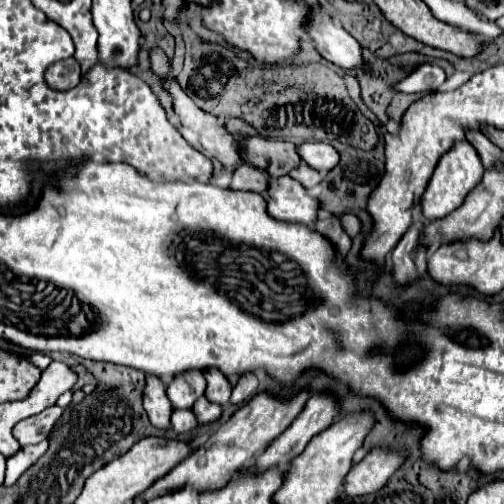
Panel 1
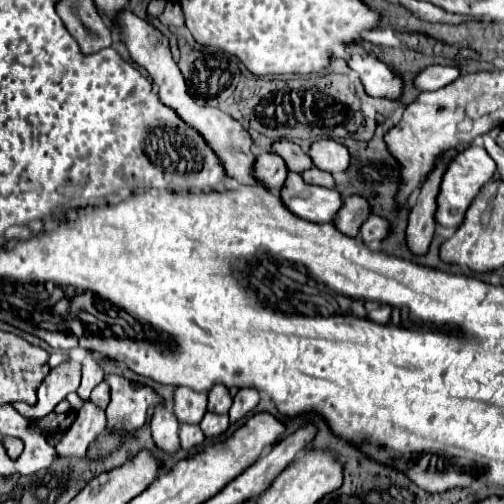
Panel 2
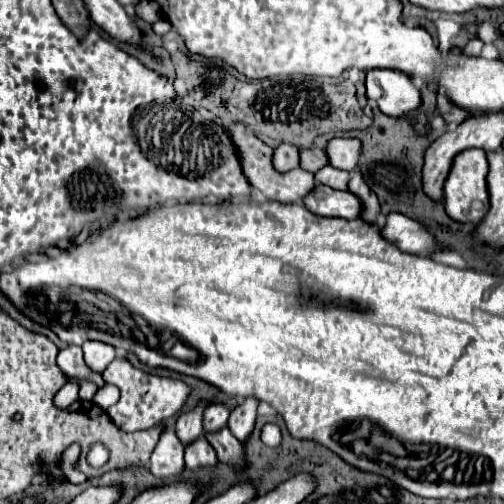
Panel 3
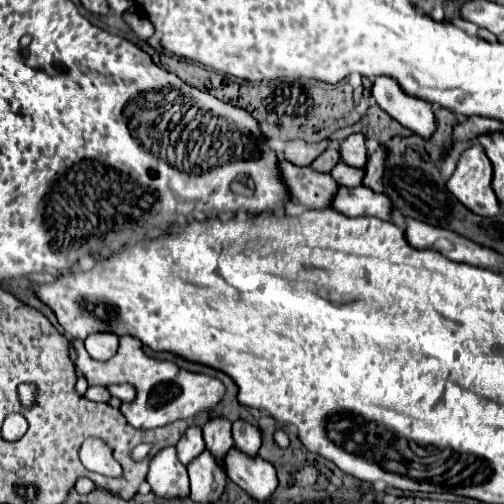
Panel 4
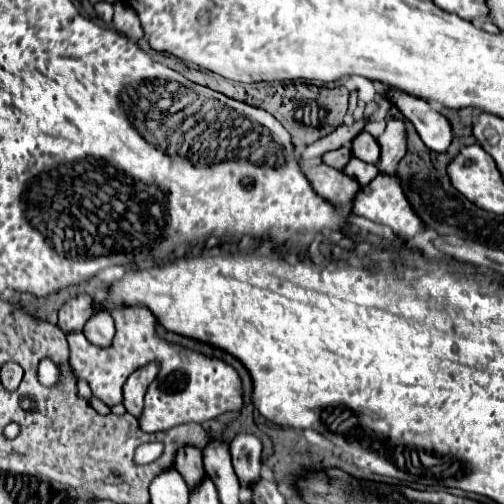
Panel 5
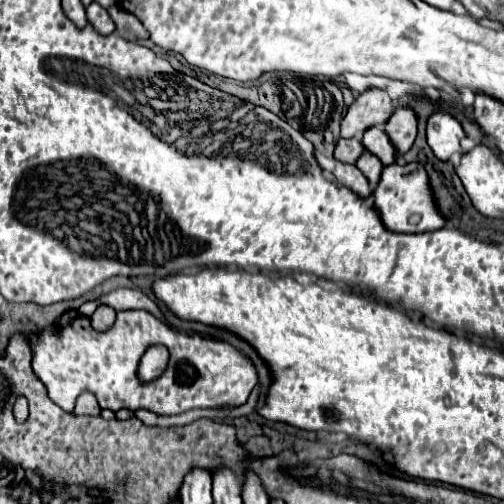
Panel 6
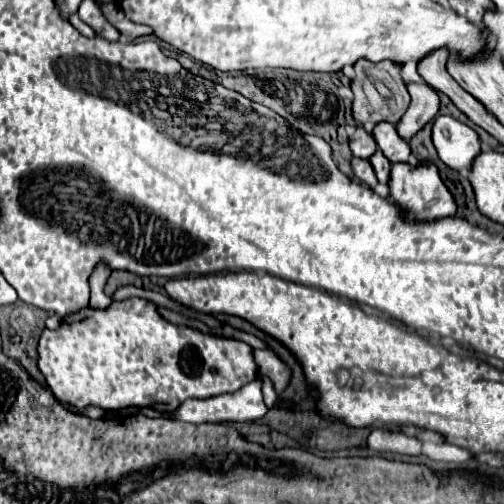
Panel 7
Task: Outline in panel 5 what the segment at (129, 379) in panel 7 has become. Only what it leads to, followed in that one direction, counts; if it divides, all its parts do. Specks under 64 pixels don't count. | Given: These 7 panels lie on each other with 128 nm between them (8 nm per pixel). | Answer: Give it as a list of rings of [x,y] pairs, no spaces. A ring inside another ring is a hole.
[[[116,308],[114,322],[116,336],[110,348],[92,346],[84,334],[68,334],[70,366],[78,378],[84,378],[90,384],[100,400],[114,406],[122,402],[122,386],[128,376],[134,370],[156,362],[160,372],[146,390],[144,410],[138,418],[144,432],[162,432],[184,422],[204,422],[218,414],[242,408],[242,388],[236,370],[218,358],[208,358],[160,340],[156,336],[156,320],[146,308]],[[46,358],[46,360],[40,362],[38,380],[40,380],[40,384],[44,384],[44,386],[54,386],[54,384],[56,384],[56,380],[58,380],[58,368],[54,366],[52,360]]]

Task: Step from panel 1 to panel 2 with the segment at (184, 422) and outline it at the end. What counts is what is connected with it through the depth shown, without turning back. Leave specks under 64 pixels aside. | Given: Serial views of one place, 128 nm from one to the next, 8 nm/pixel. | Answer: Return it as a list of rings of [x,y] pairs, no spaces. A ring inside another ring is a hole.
[[[180,424],[180,444],[182,444],[184,450],[200,446],[202,442],[204,442],[204,434],[200,432],[200,426]]]

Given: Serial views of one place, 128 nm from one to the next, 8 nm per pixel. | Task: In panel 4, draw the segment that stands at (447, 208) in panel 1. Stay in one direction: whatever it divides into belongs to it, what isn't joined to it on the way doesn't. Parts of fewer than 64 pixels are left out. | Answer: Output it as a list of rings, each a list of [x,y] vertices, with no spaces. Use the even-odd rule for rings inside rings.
[[[474,144],[466,148],[458,158],[456,170],[446,188],[470,212],[478,216],[496,216],[500,210],[500,202],[496,200],[496,194],[490,186],[490,178],[492,164],[484,154],[484,148],[480,148],[480,144]]]

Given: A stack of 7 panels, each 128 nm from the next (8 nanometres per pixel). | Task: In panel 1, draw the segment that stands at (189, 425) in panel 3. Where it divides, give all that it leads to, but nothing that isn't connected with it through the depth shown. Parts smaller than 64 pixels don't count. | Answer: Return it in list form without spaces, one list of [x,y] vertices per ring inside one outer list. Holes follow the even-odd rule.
[[[188,370],[174,376],[168,384],[168,398],[174,408],[192,408],[206,390],[206,378],[200,370]]]

